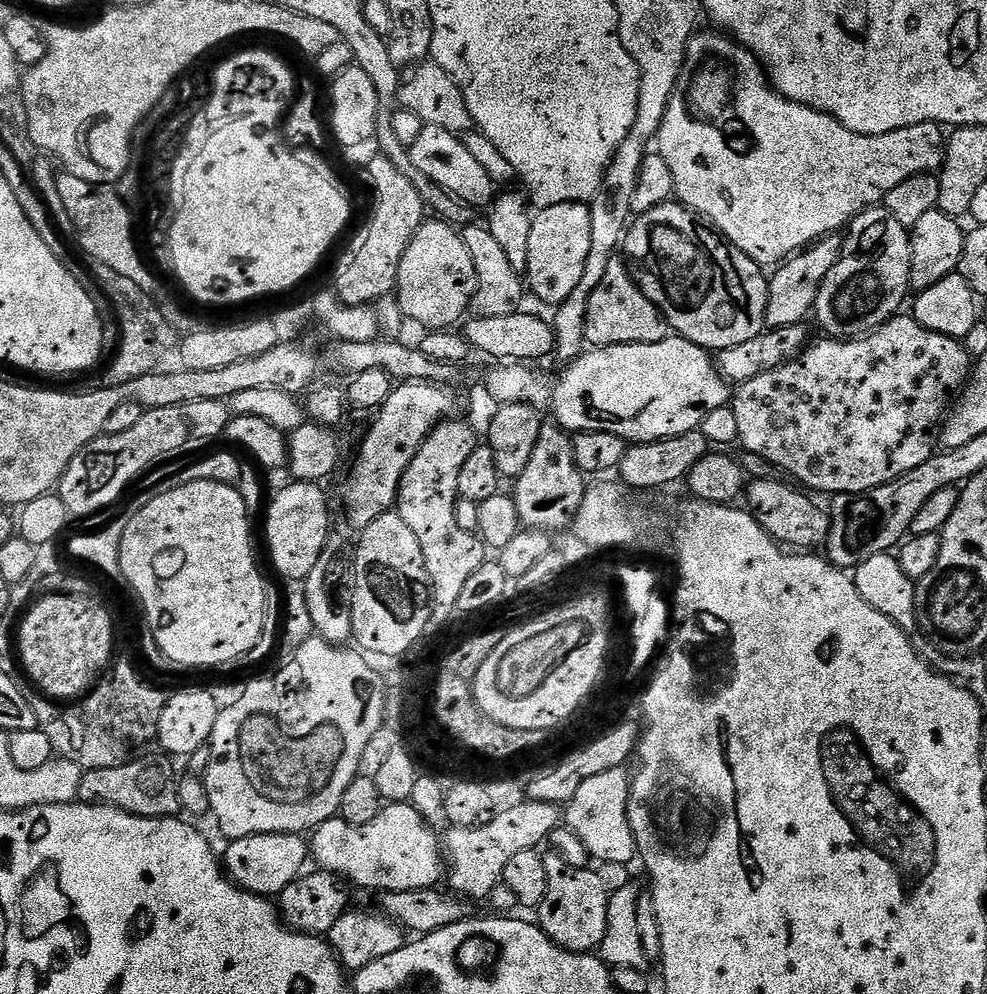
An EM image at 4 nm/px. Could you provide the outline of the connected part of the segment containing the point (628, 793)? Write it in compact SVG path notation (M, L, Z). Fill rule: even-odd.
M627 767L606 770L606 774L594 774L578 786L578 794L569 800L563 813L563 823L586 846L589 857L596 862L618 862L631 865L637 859L634 824L628 821L632 798L632 780Z

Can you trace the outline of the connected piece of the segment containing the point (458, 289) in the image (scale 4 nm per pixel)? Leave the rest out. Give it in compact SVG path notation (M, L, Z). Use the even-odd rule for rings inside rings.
M439 218L421 224L402 254L394 289L405 317L421 324L424 330L451 329L460 319L465 319L475 293L476 271L474 262L470 262L470 250L466 250L463 235Z

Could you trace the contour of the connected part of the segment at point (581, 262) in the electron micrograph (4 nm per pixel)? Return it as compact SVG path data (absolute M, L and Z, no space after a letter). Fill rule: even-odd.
M563 204L539 209L533 215L530 230L530 254L526 284L544 304L555 306L566 302L586 270L586 258L590 254L590 207L588 204Z

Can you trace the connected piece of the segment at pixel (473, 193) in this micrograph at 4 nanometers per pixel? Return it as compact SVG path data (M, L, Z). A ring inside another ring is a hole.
M424 125L422 134L418 134L418 142L410 149L412 154L412 164L430 178L442 190L446 190L457 200L471 206L473 209L487 209L497 195L497 185L492 183L490 174L482 170L482 162L478 162L470 155L470 150L466 150L461 137L450 134L446 130L438 130L438 126Z

